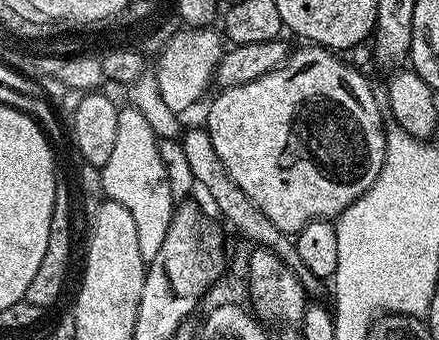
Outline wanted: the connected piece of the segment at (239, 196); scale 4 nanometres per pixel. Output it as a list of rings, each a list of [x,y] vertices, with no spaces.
[[[198,125],[191,131],[190,128],[183,130],[180,136],[181,143],[182,155],[186,158],[186,167],[190,170],[191,177],[206,190],[206,195],[214,202],[215,209],[250,242],[250,245],[267,247],[275,251],[289,265],[292,273],[296,273],[296,277],[302,283],[302,288],[307,293],[314,293],[314,290],[320,287],[320,281],[312,273],[308,273],[308,269],[304,269],[300,261],[297,242],[287,232],[276,229],[276,225],[272,225],[272,221],[268,221],[268,217],[260,213],[260,205],[256,205],[252,197],[248,197],[248,193],[244,193],[240,185],[236,185],[236,181],[232,181],[228,169],[224,169],[224,161],[220,161],[220,156],[216,154],[212,137],[207,133],[205,126]]]

